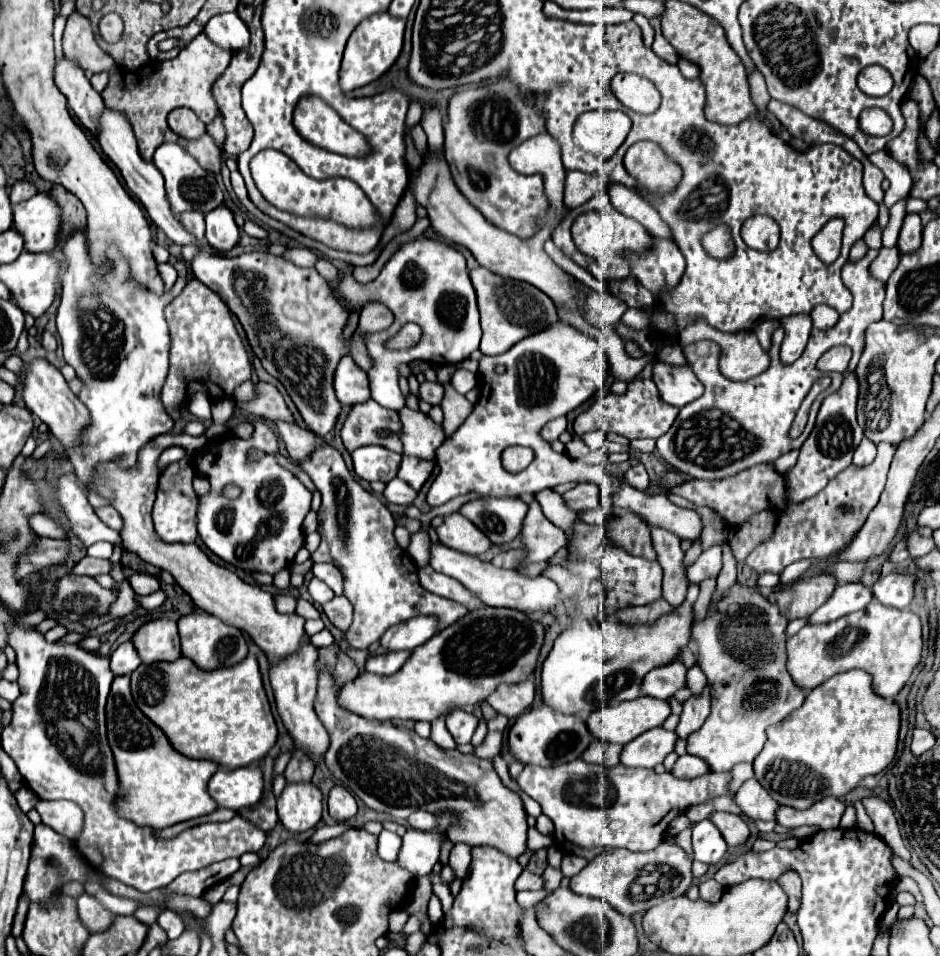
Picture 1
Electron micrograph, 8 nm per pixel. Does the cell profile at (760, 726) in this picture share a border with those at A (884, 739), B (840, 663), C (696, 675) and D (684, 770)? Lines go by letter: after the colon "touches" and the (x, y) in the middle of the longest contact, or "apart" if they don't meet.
A: touches (778, 723)
B: touches (789, 672)
C: touches (702, 672)
D: touches (701, 759)

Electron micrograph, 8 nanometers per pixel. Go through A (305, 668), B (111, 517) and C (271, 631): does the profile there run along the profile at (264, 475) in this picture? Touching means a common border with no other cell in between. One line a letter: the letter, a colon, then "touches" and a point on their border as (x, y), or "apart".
A: apart
B: apart
C: touches (200, 448)

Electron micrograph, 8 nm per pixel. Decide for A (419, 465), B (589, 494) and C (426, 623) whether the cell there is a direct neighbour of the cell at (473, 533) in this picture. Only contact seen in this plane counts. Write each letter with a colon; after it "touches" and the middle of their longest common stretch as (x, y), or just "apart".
A: apart
B: apart
C: apart

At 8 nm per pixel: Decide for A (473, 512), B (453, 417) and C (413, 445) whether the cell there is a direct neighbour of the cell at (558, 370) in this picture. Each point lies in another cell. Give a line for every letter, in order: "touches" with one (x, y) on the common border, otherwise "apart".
A: touches (500, 497)
B: touches (464, 421)
C: touches (438, 447)

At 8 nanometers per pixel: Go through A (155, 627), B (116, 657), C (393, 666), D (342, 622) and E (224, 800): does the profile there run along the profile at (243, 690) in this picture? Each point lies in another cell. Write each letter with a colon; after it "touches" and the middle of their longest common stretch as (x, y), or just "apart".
A: touches (160, 661)
B: touches (135, 669)
C: apart
D: apart
E: touches (238, 767)

